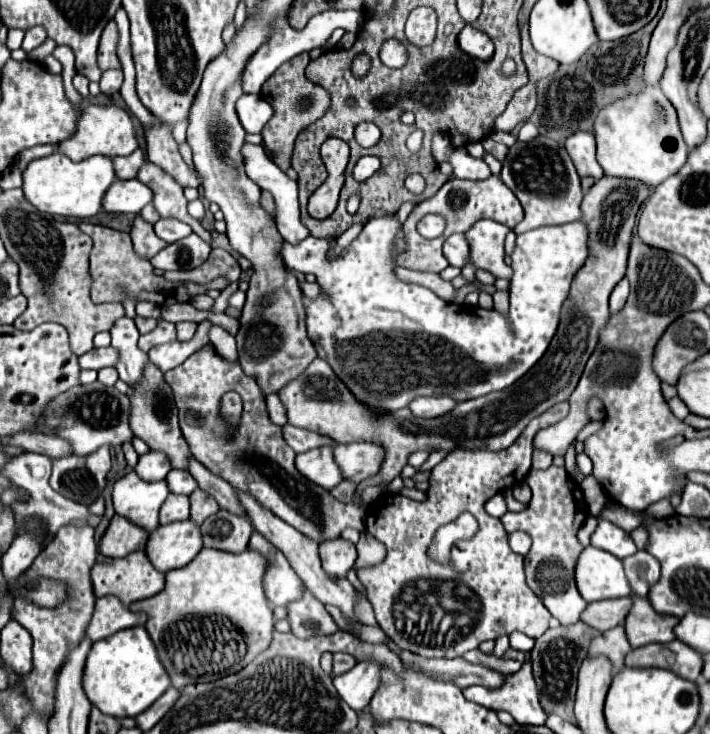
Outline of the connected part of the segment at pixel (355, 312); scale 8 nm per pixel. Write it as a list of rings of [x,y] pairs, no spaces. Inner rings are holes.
[[[395,213],[369,219],[359,237],[353,239],[341,255],[329,259],[329,251],[335,247],[335,241],[335,237],[309,237],[297,247],[289,247],[289,243],[285,243],[281,253],[283,262],[291,271],[315,273],[321,287],[323,297],[303,297],[309,339],[313,341],[319,359],[325,359],[337,377],[363,403],[385,411],[407,407],[413,397],[419,395],[447,395],[457,401],[467,401],[483,397],[491,391],[501,391],[521,379],[543,357],[549,341],[553,339],[571,279],[587,257],[587,231],[581,221],[559,227],[541,227],[517,235],[515,249],[511,253],[511,307],[509,315],[501,315],[495,309],[485,311],[481,307],[445,303],[433,291],[401,281],[395,275],[395,267],[397,257],[407,251],[407,239],[403,233],[403,223]]]

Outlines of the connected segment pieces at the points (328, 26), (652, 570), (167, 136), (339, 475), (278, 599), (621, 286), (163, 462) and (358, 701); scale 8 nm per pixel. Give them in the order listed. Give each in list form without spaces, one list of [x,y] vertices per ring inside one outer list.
[[[330,9],[328,12],[325,11],[312,17],[306,27],[300,31],[289,27],[287,23],[277,23],[277,35],[273,35],[273,39],[269,39],[269,43],[265,43],[265,47],[261,47],[257,51],[257,55],[253,55],[253,59],[249,59],[249,67],[245,67],[245,93],[259,93],[261,87],[263,87],[263,83],[283,63],[287,63],[289,59],[293,59],[299,53],[311,51],[315,47],[321,47],[335,29],[341,27],[345,31],[355,31],[357,33],[357,29],[361,29],[361,23],[363,23],[363,13],[355,11],[355,9],[349,9],[349,11]]]
[[[637,551],[635,555],[623,559],[627,579],[633,587],[633,593],[639,597],[647,597],[649,589],[659,581],[661,567],[657,559],[653,559],[647,551]]]
[[[169,125],[145,129],[145,137],[147,137],[147,159],[153,165],[157,165],[165,173],[169,173],[183,189],[185,187],[199,187],[197,173],[191,171],[185,165],[185,161],[181,159]]]
[[[321,445],[321,447],[309,449],[305,453],[299,453],[297,469],[309,481],[313,481],[325,489],[333,489],[343,481],[343,471],[335,463],[331,445]]]
[[[253,533],[249,541],[249,549],[259,551],[269,559],[269,573],[265,577],[265,595],[271,605],[275,607],[287,607],[293,601],[299,601],[303,597],[305,585],[301,583],[299,575],[291,569],[287,557],[277,551],[277,547],[265,539],[261,533]]]
[[[623,279],[621,283],[617,283],[617,287],[615,287],[613,293],[611,293],[611,301],[609,301],[609,305],[611,305],[611,307],[609,307],[609,309],[611,309],[611,315],[617,315],[617,313],[623,309],[627,297],[629,297],[627,279]]]
[[[149,451],[139,457],[135,471],[145,481],[161,481],[171,471],[171,461],[163,451]]]
[[[357,663],[351,671],[333,677],[333,685],[341,699],[355,711],[369,705],[373,693],[377,691],[377,667],[371,663]]]

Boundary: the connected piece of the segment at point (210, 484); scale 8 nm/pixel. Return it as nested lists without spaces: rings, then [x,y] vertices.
[[[195,457],[189,459],[189,473],[195,477],[195,481],[199,483],[199,487],[203,491],[207,491],[209,495],[213,495],[219,503],[221,509],[225,511],[231,511],[231,513],[239,513],[239,515],[245,515],[237,503],[237,497],[235,497],[235,489],[225,481],[221,479],[219,475],[213,475],[209,469],[205,469]]]

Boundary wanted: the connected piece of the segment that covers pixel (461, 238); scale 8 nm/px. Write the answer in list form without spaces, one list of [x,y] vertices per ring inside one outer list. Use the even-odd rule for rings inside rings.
[[[457,233],[457,235],[447,237],[445,239],[445,245],[443,245],[443,255],[447,257],[449,265],[463,267],[465,265],[465,259],[469,259],[469,245],[465,241],[465,235]]]

